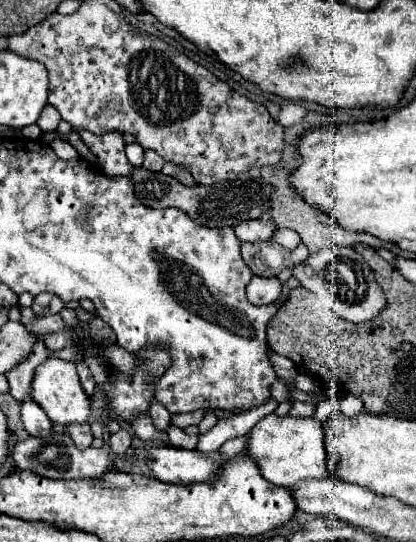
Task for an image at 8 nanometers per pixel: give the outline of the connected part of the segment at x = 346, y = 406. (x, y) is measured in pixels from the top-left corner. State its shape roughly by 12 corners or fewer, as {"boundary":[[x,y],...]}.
{"boundary":[[346,396],[340,410],[346,416],[362,412],[360,398]]}

